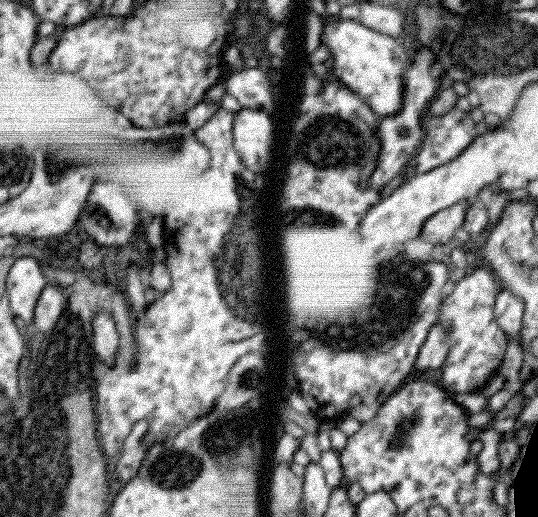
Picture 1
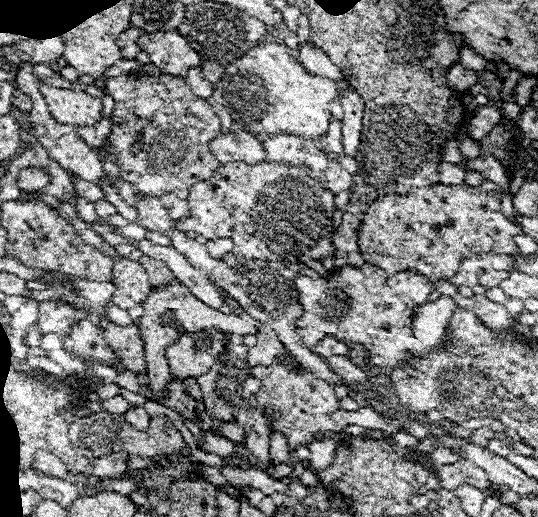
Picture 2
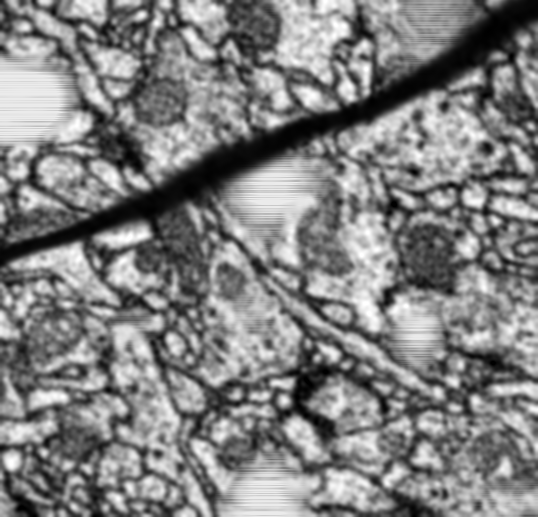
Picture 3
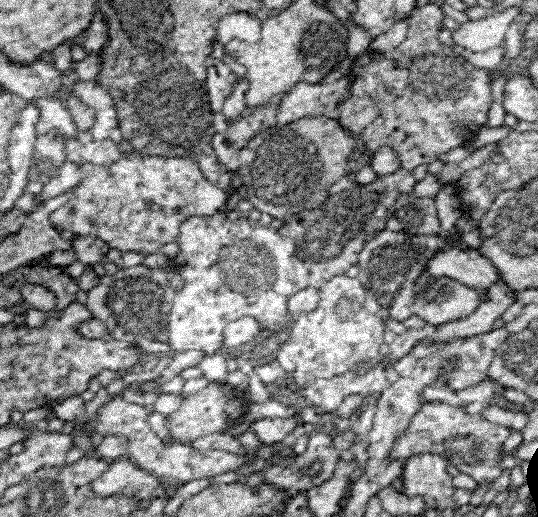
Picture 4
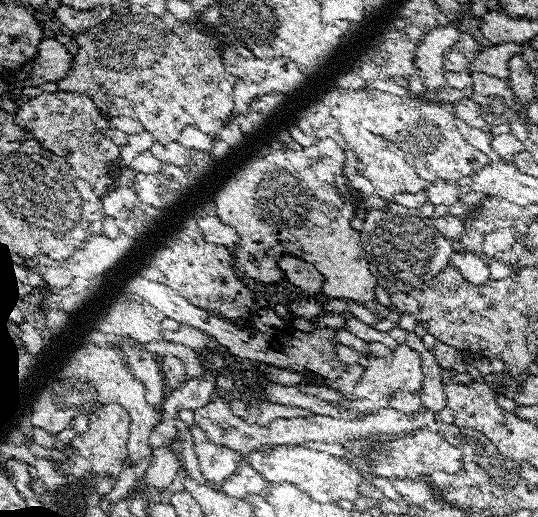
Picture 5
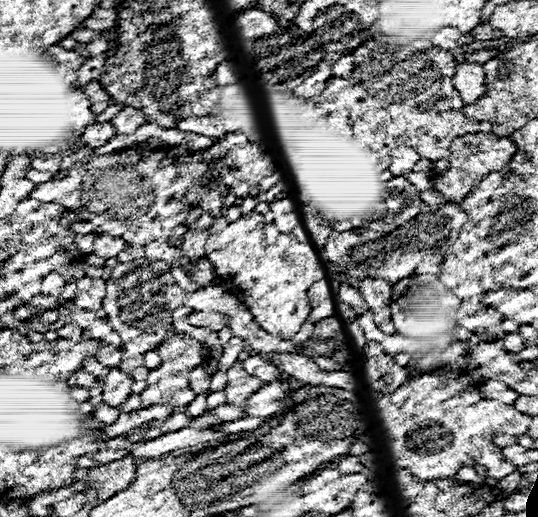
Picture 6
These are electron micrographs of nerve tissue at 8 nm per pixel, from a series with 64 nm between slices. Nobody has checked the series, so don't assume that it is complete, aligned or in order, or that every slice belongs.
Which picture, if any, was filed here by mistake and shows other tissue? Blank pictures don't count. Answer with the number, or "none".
1

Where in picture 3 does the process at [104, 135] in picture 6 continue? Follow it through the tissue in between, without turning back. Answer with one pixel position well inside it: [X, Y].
[498, 123]

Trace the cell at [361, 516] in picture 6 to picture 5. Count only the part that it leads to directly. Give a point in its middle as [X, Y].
[218, 464]

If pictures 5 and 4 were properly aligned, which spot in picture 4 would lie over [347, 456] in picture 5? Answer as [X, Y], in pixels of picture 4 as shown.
[201, 489]

